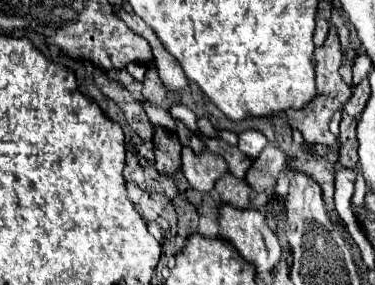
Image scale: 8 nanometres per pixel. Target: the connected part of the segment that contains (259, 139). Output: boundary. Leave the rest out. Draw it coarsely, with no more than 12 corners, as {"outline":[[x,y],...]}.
{"outline":[[259,131],[239,135],[239,151],[251,161],[263,151],[267,139]]}

